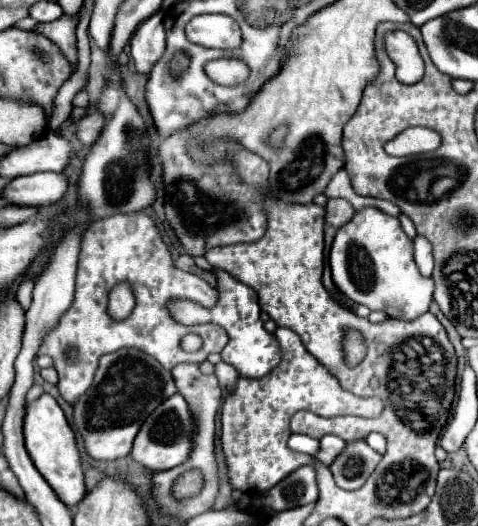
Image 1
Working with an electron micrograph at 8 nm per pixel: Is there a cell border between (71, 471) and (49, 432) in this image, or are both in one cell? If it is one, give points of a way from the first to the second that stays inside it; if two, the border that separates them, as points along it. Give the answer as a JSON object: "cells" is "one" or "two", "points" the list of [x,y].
{"cells":"one","points":[[62,449]]}

